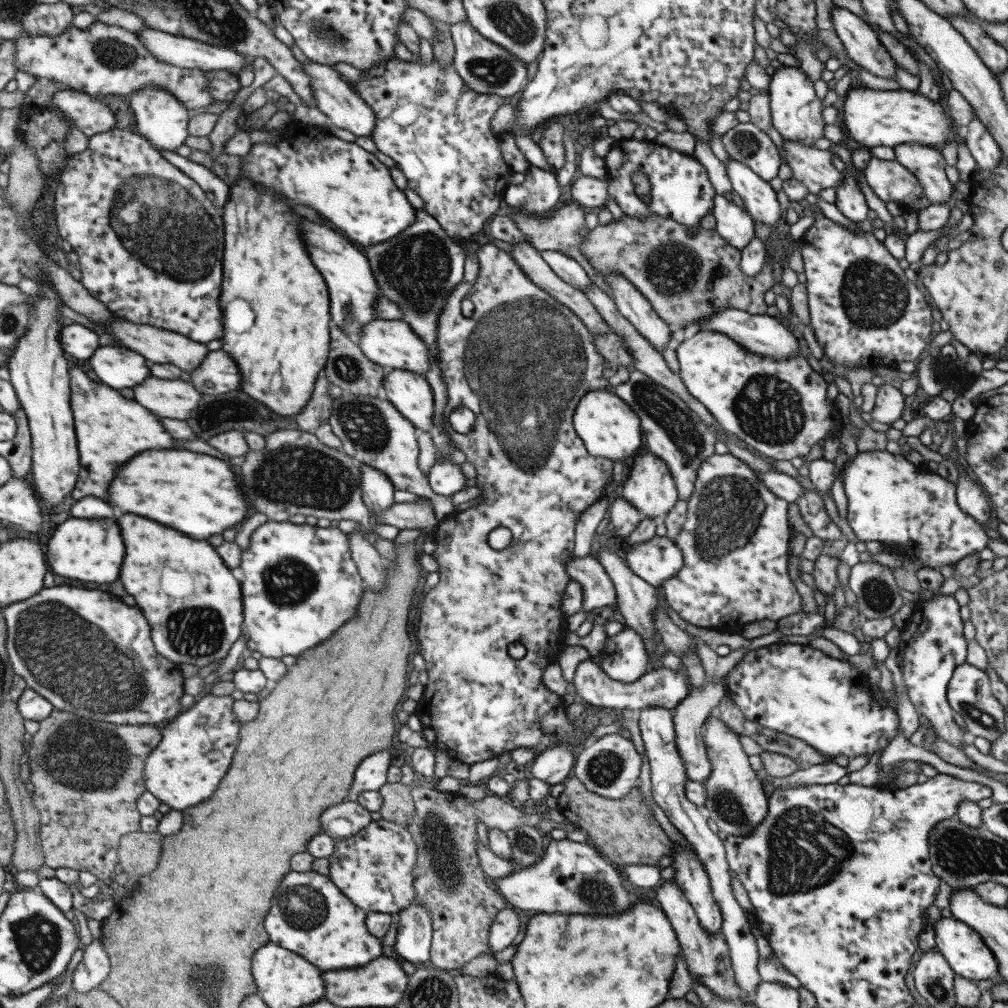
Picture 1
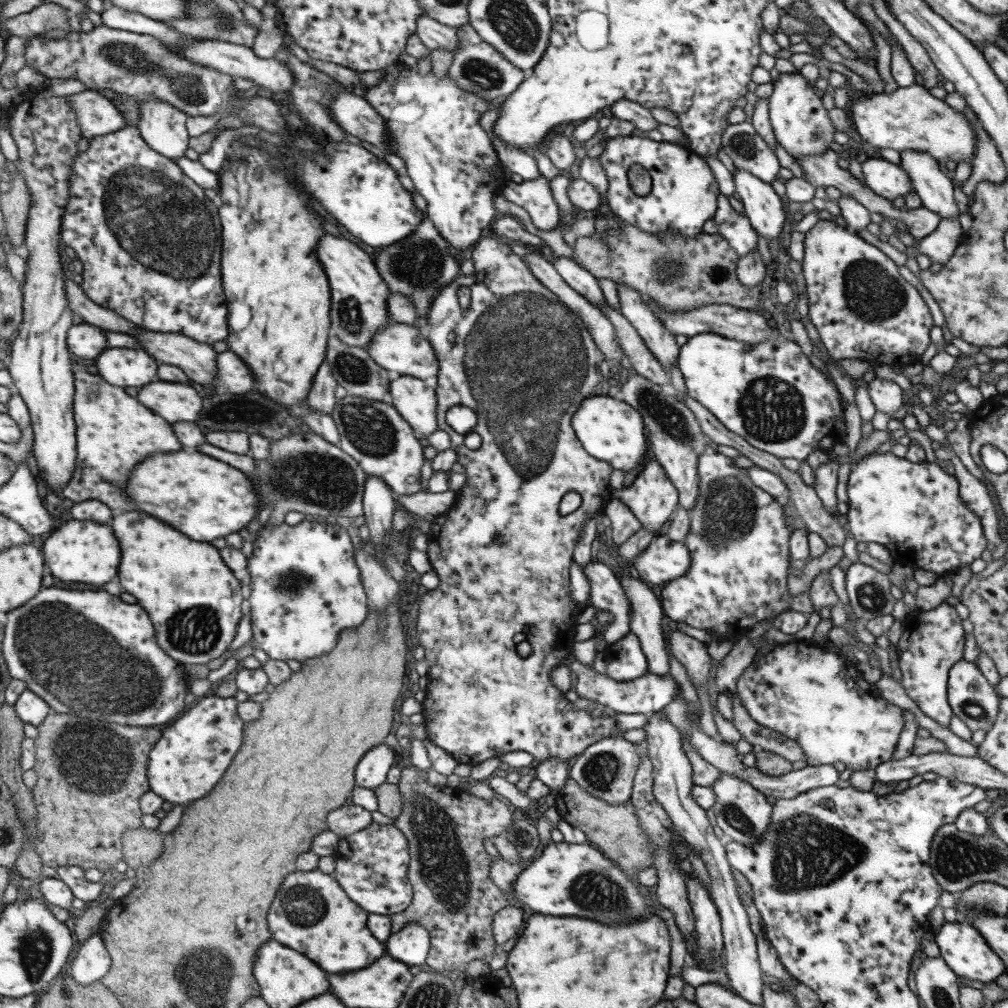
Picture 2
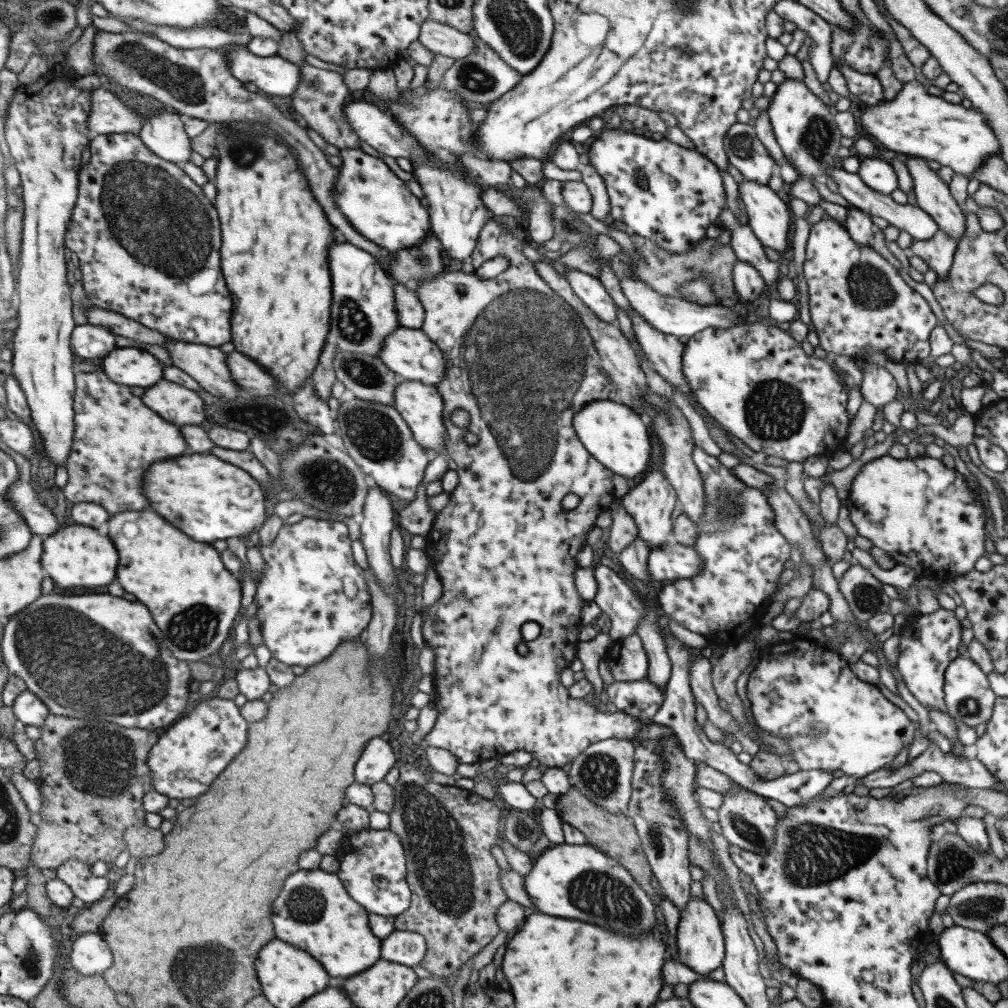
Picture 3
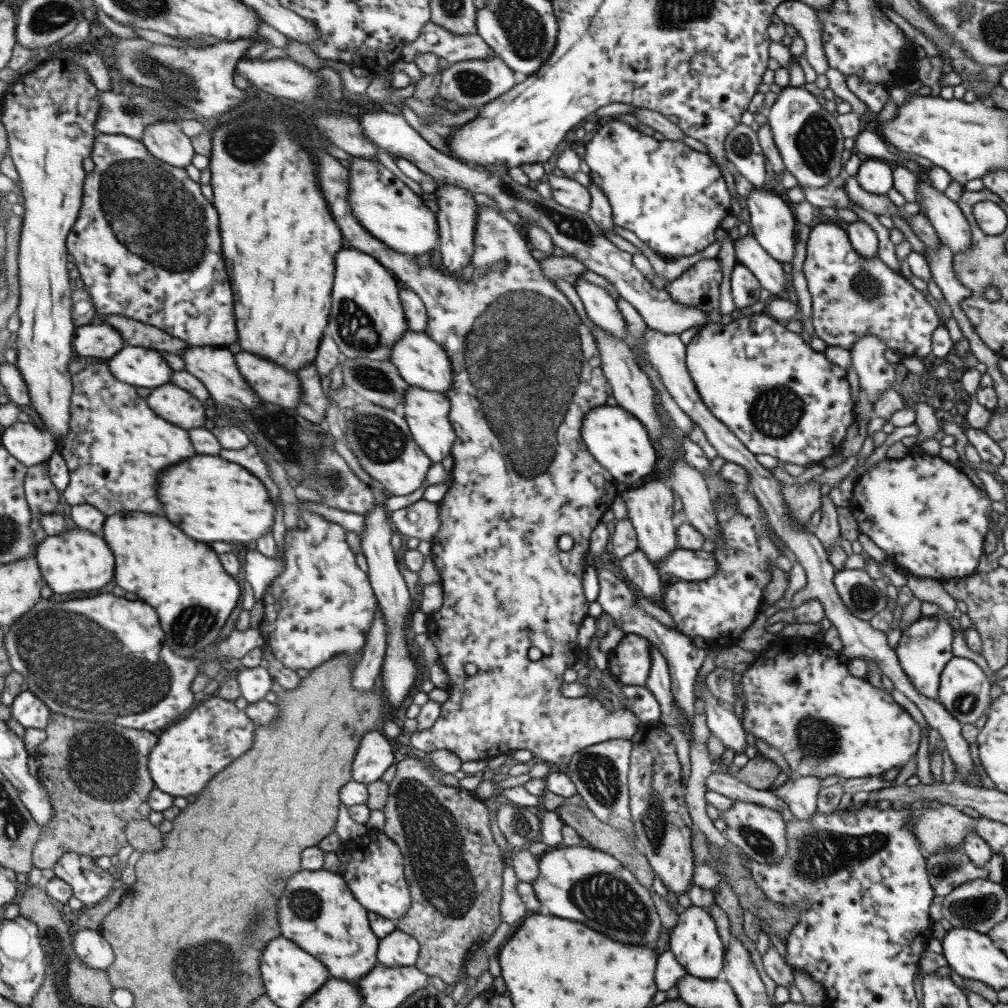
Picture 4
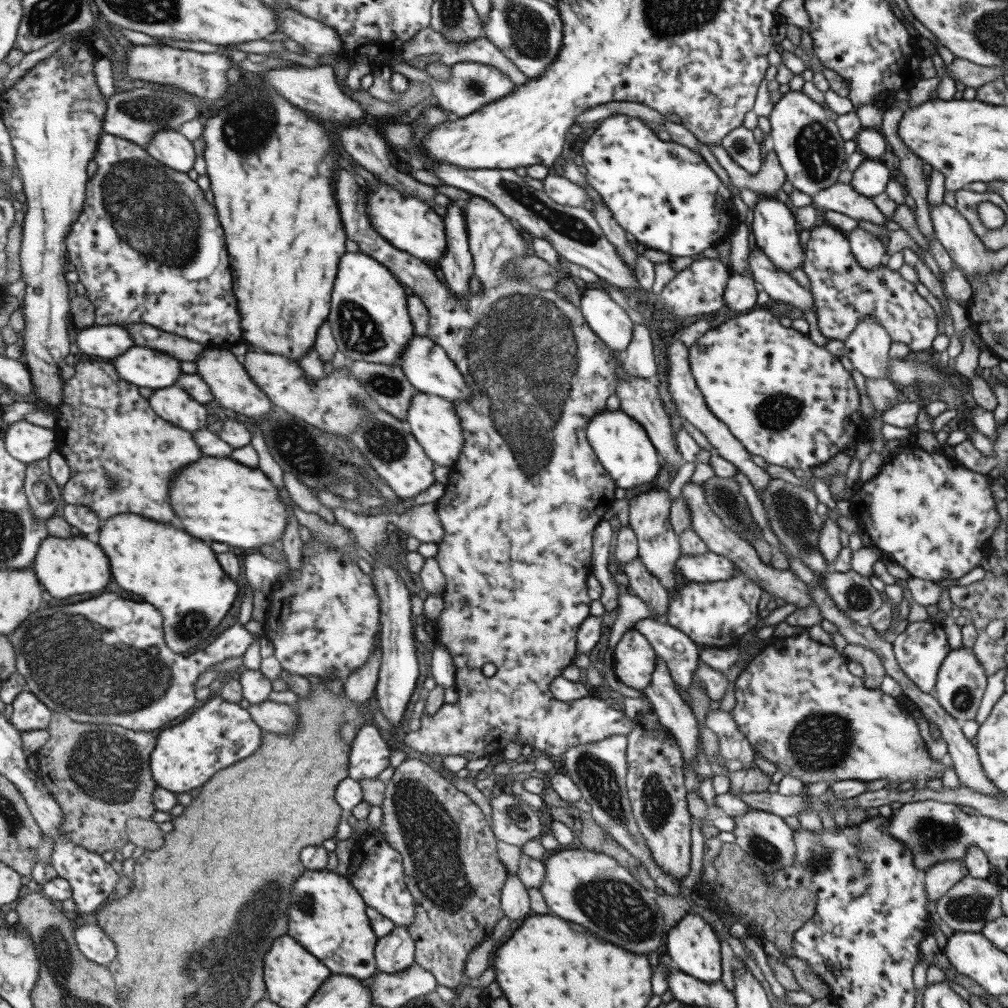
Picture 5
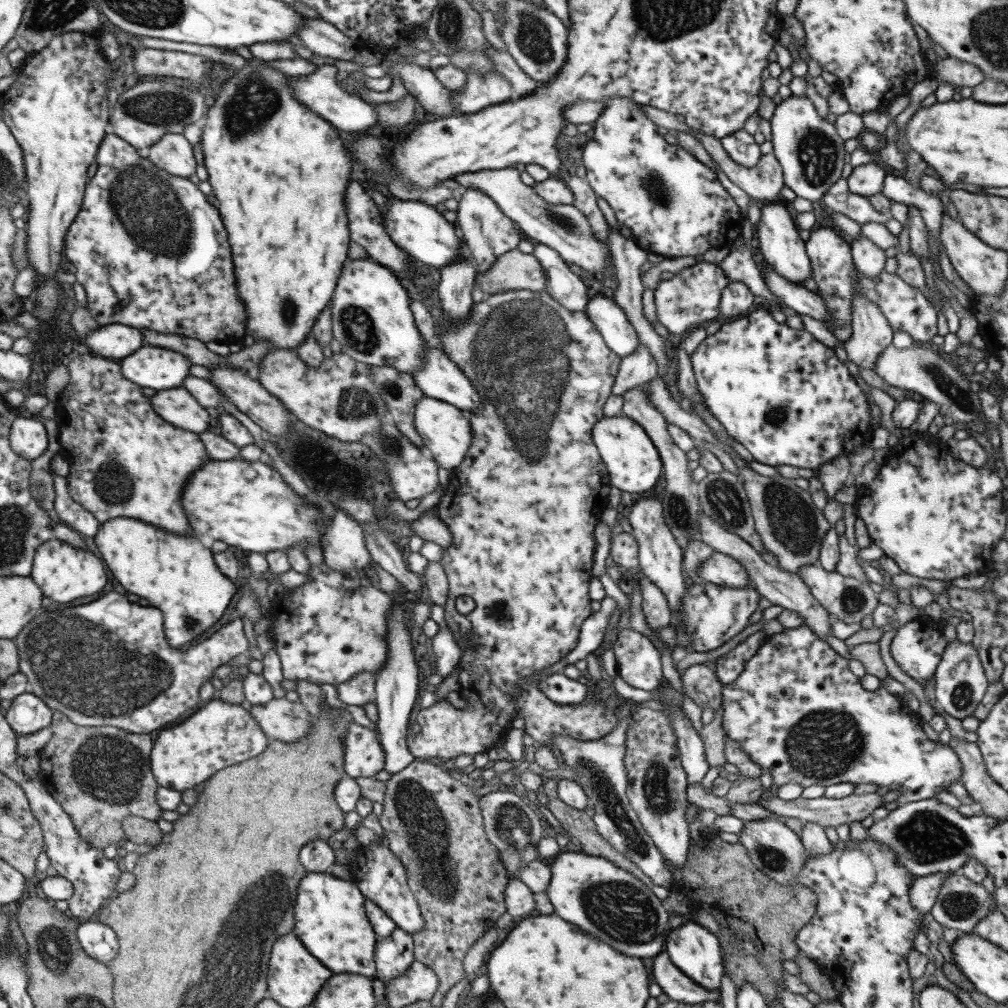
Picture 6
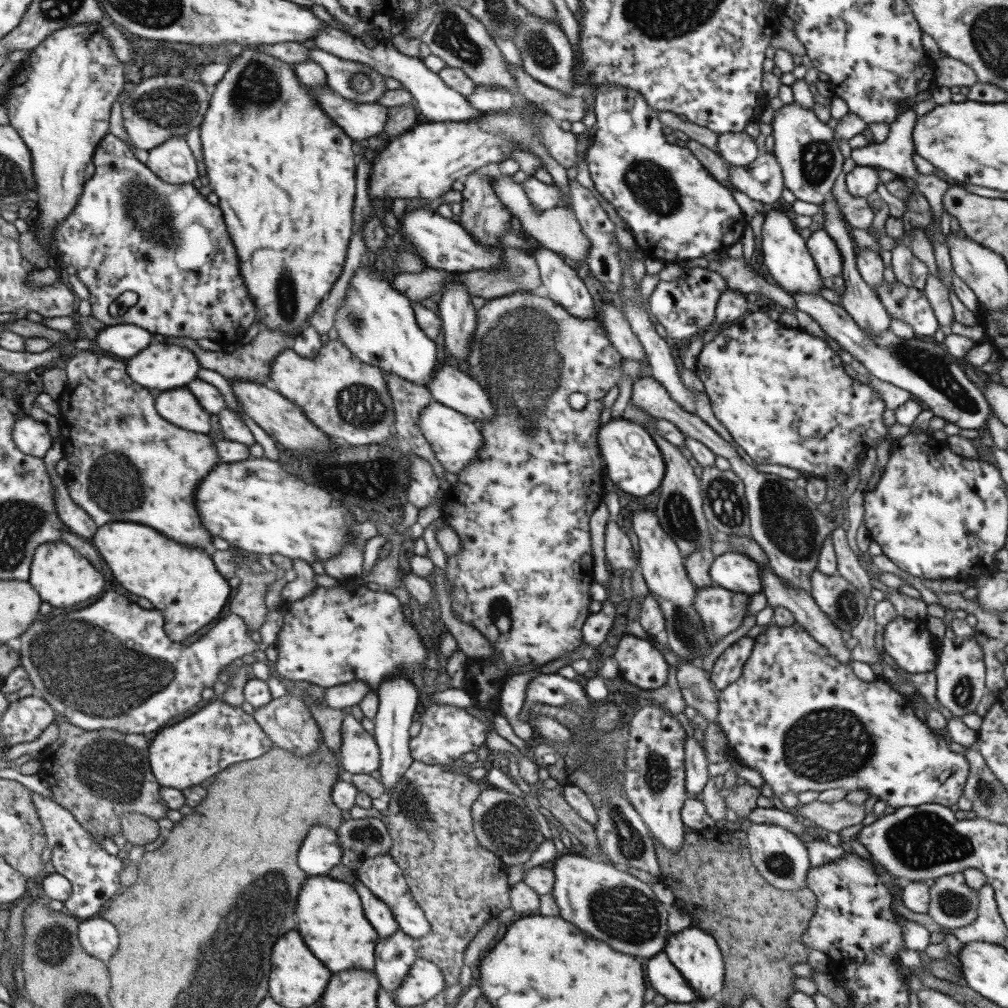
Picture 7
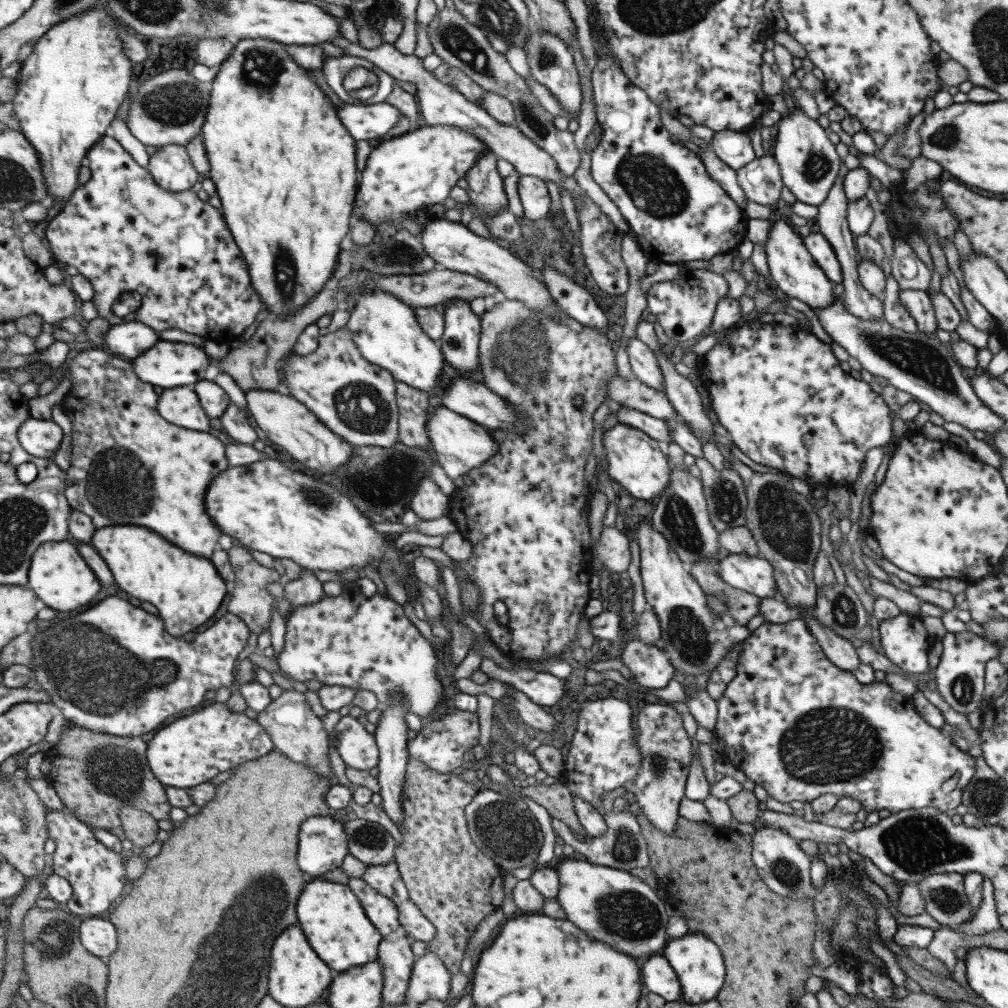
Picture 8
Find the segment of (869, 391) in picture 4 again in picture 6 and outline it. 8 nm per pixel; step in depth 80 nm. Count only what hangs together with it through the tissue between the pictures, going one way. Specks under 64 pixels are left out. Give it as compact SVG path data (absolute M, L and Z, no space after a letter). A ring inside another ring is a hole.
M854 292L849 340L842 344L848 360L874 370L877 357L891 344L892 330L879 309L860 292Z

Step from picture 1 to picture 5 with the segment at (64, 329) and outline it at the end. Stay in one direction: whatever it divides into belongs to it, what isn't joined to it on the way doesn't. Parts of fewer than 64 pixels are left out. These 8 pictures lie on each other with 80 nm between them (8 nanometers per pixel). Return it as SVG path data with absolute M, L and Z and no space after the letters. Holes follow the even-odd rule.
M91 325L76 334L77 348L89 356L114 359L133 346L133 339L121 325Z

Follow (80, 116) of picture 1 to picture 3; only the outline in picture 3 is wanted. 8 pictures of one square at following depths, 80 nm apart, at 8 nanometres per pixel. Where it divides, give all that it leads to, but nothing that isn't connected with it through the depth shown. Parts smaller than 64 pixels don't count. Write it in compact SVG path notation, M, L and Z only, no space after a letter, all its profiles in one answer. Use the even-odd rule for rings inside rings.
M101 88L91 91L91 110L88 113L88 128L91 137L114 133L138 134L144 118L122 104L113 94Z

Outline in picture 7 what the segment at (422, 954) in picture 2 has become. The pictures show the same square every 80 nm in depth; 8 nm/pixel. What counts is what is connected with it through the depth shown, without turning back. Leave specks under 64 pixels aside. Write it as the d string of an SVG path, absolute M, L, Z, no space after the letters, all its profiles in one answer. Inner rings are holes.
M399 930L391 936L380 937L375 943L372 971L380 987L387 991L391 999L416 957L413 939Z

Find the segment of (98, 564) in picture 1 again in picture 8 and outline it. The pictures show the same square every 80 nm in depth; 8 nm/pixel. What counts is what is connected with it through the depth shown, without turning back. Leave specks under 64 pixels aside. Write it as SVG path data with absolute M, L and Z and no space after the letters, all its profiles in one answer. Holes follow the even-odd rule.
M70 539L62 542L42 543L32 556L31 566L28 571L28 583L26 587L31 589L53 610L75 610L79 606L85 606L89 598L95 598L99 592L99 582L93 576L93 572L87 568L87 564L81 560L81 556L75 552L75 546Z

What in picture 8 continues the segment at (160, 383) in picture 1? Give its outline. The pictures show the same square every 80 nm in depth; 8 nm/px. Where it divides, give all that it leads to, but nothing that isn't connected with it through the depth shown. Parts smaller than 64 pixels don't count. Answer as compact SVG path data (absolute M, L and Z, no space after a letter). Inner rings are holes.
M185 387L163 389L158 398L156 411L163 420L190 431L208 432L209 418L199 406L193 390Z

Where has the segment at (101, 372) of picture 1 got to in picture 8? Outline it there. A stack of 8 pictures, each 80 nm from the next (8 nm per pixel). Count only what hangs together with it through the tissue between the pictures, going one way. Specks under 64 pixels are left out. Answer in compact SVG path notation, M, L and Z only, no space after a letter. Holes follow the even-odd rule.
M155 342L153 348L145 350L131 360L133 374L141 382L149 382L162 389L185 387L205 378L205 368L208 366L208 356L203 349L195 345L175 342Z

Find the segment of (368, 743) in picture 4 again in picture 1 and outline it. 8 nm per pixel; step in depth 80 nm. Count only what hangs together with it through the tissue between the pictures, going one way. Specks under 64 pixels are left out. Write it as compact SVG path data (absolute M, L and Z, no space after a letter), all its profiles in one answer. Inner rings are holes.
M390 748L379 750L361 760L353 773L348 798L355 800L358 792L377 791L382 784L386 783L386 772L392 752Z

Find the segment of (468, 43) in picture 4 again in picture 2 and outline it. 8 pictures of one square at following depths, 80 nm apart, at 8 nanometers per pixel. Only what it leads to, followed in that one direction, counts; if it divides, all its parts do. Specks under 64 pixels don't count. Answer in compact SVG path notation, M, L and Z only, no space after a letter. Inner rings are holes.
M421 15L415 21L416 35L429 50L447 49L454 52L458 45L454 28Z

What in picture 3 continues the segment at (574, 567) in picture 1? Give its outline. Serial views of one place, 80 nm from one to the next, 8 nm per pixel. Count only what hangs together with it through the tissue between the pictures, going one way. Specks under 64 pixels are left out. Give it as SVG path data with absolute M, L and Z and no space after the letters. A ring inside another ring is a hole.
M596 562L591 568L597 583L597 592L591 601L609 617L611 640L633 634L643 622L647 608L613 570Z

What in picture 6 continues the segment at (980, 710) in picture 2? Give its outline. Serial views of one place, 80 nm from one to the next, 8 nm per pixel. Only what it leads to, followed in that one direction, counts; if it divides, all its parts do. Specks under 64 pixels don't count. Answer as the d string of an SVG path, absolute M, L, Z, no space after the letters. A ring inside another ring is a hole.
M956 639L946 644L932 678L935 682L935 688L933 688L934 702L943 712L957 720L972 715L988 686L983 667L972 643L961 642Z

